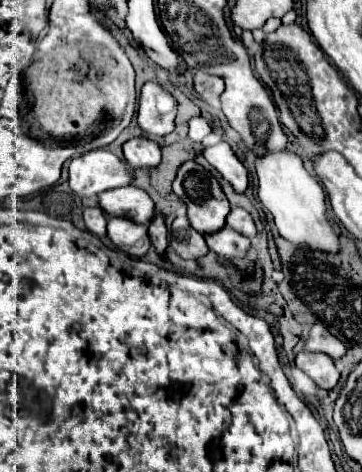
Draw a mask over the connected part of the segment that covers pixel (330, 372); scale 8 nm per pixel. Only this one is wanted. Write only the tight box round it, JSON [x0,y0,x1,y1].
[294,350,340,390]

